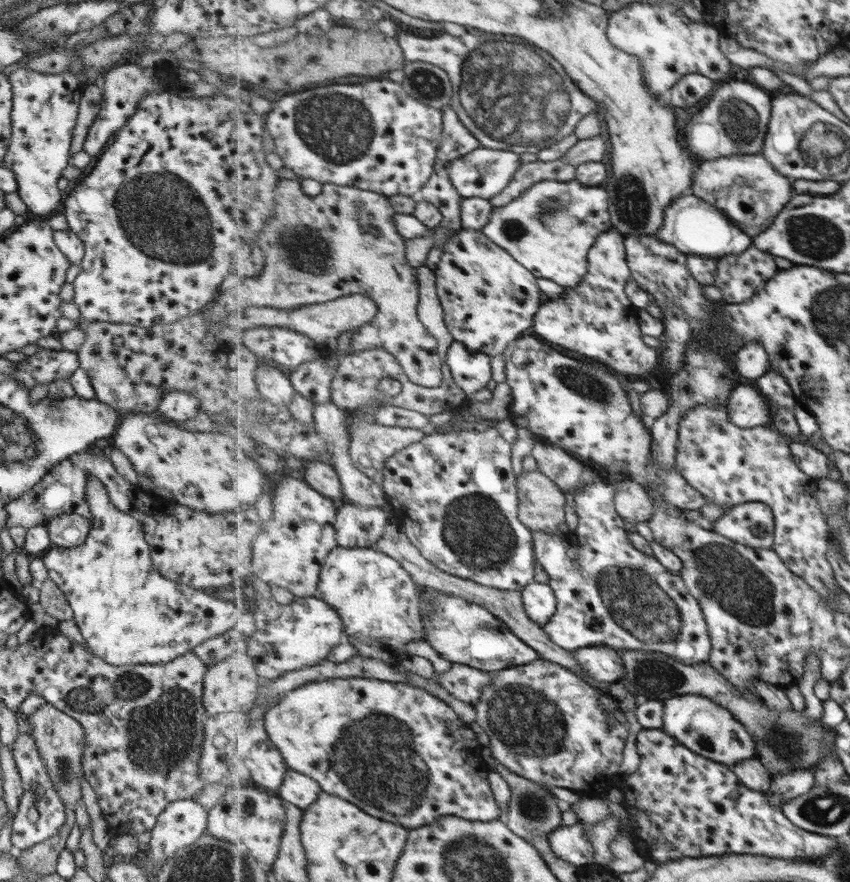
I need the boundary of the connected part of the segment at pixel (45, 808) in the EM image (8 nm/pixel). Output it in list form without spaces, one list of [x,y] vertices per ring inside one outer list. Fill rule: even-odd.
[[[22,709],[14,713],[17,723],[17,738],[12,742],[12,757],[16,764],[17,772],[21,781],[21,800],[17,806],[17,812],[12,819],[10,842],[13,848],[23,850],[33,847],[53,836],[61,834],[61,828],[65,826],[65,810],[59,800],[56,788],[48,778],[42,758],[39,756],[31,727],[28,723],[28,715]]]

